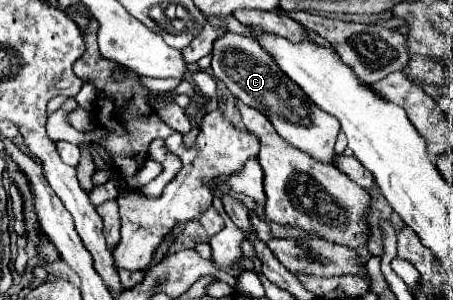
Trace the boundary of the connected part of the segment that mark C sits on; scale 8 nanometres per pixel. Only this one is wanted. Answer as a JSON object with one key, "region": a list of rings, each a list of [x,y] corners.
{"region":[[[227,31],[215,39],[211,55],[213,55],[211,59],[213,75],[221,79],[237,99],[261,111],[285,141],[313,155],[317,161],[323,161],[323,163],[333,161],[335,157],[333,145],[341,131],[337,117],[313,105],[309,97],[305,97],[305,93],[301,93],[297,85],[293,85],[293,81],[287,81],[289,77],[285,77],[281,69],[273,65],[273,59],[263,49],[259,49],[259,45],[251,37]]]}

